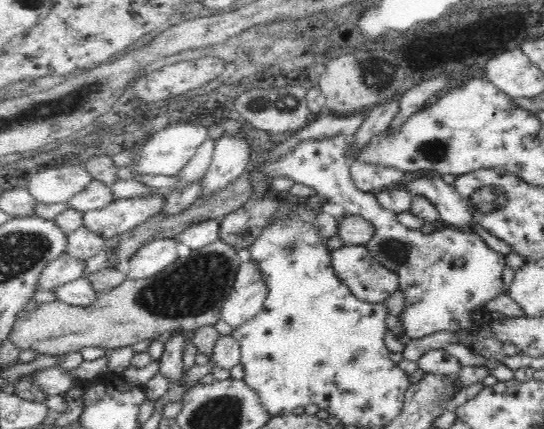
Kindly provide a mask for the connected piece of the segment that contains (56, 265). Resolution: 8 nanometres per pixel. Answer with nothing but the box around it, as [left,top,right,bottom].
[37,253,85,292]

